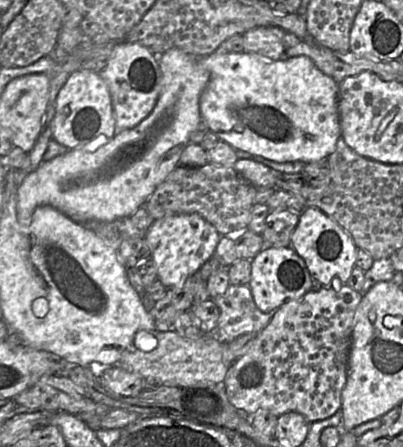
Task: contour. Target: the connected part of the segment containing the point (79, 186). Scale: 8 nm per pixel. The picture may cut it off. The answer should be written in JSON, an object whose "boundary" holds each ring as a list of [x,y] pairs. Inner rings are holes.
{"boundary":[[[170,49],[158,57],[162,73],[162,91],[150,114],[131,129],[119,130],[114,137],[94,150],[72,149],[64,155],[41,163],[36,170],[26,175],[17,188],[17,218],[23,225],[30,223],[34,210],[42,205],[51,206],[74,222],[110,222],[132,215],[145,206],[155,188],[179,164],[181,152],[189,143],[191,131],[202,121],[199,98],[209,82],[210,74],[200,61],[180,49]]]}

